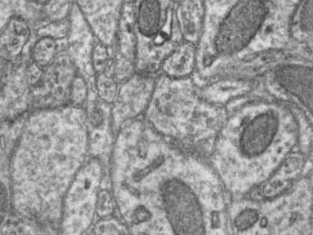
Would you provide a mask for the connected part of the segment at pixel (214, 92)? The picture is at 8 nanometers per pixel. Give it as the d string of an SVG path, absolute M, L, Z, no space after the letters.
M220 77L210 82L200 82L201 97L212 104L225 106L231 99L249 94L254 81Z

